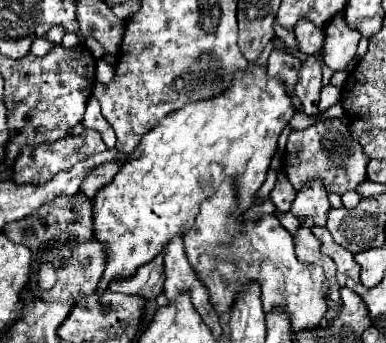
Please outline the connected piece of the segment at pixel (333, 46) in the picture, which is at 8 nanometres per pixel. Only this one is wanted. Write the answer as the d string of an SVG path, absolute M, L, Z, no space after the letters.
M334 17L328 27L330 27L330 31L326 31L324 63L332 71L344 71L346 65L356 55L360 35L354 33L354 29L350 29L346 25L344 17Z

